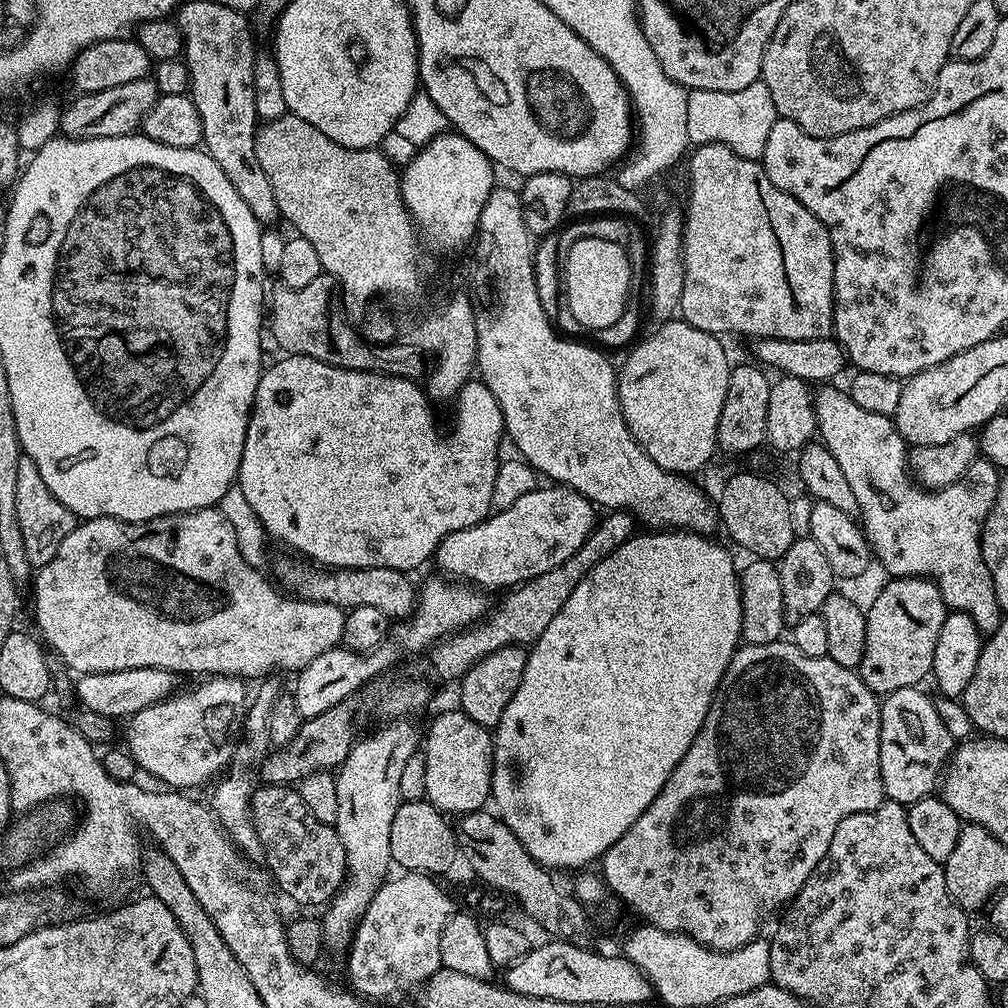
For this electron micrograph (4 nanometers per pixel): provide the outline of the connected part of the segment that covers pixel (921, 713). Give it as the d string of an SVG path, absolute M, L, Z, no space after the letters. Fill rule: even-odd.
M919 687L903 688L887 693L880 705L880 777L887 799L895 804L905 806L918 802L922 798L933 795L942 780L942 773L949 760L952 759L954 741L945 723L935 710L935 702L931 695L920 692Z

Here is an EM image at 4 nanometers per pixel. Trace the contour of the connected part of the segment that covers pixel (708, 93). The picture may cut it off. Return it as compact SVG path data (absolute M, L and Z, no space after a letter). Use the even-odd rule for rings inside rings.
M763 79L754 81L746 90L730 90L715 92L714 90L691 90L688 94L688 113L686 122L690 129L690 140L693 145L725 144L734 154L743 160L760 160L766 150L766 138L770 138L770 126L778 119L774 98L770 98L770 90Z

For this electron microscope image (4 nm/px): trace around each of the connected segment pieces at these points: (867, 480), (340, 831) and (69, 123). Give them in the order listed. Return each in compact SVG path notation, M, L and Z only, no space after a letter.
M820 386L815 389L816 430L830 454L834 454L834 462L842 466L842 474L854 494L859 523L878 564L880 560L881 566L892 578L930 578L938 586L949 609L970 614L981 633L990 634L999 626L1002 613L994 594L990 570L986 570L986 562L982 558L980 530L982 521L988 517L996 501L1001 469L995 468L989 460L977 458L970 470L966 470L966 474L958 478L958 482L935 490L922 488L908 471L909 449L902 434L898 434L893 417L862 410L862 406L850 399L843 387L832 387L836 386Z
M396 718L391 722L388 722L388 725L385 728L380 728L377 732L372 733L370 736L357 739L356 743L352 746L352 752L349 754L344 763L340 765L338 771L335 773L335 779L337 784L337 790L334 793L334 799L336 799L336 820L334 819L334 827L338 838L342 842L342 846L346 850L348 855L348 874L344 878L344 885L341 886L339 892L332 897L330 903L323 909L324 916L322 915L322 923L324 925L324 943L329 949L340 948L343 949L345 945L351 941L352 933L356 931L356 922L362 918L362 914L366 914L366 906L370 906L370 902L374 898L374 894L377 892L380 887L383 886L384 881L389 879L390 871L393 867L392 855L390 854L390 822L394 822L394 814L398 810L398 806L402 803L400 795L398 794L398 777L402 774L402 769L406 766L406 762L410 758L410 754L414 754L421 747L422 744L422 732L415 728L412 725L413 721L408 718Z
M151 78L138 82L125 82L123 86L110 86L110 90L98 90L77 95L76 101L60 114L59 131L74 140L86 138L118 138L133 135L143 125L150 106L160 99L160 92Z

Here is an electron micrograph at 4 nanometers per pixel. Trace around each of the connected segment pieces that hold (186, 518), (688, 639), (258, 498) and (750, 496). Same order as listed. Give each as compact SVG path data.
M219 507L199 508L193 512L175 512L173 516L159 516L146 522L131 524L125 520L115 520L99 516L93 520L77 523L76 528L58 546L54 558L46 562L35 573L36 585L32 588L32 612L36 615L36 628L39 639L49 649L53 648L70 667L73 673L85 672L113 672L127 668L161 668L177 674L183 672L204 672L209 677L239 676L249 678L264 678L269 674L276 674L279 668L285 668L291 674L299 673L318 654L326 654L326 650L341 647L344 639L345 609L339 608L330 602L314 602L291 598L289 595L275 592L264 581L265 575L247 564L238 548L238 538L230 522L220 513Z
M644 530L641 536L640 533L633 535L631 540L626 541L622 546L618 546L618 550L614 550L614 554L602 558L602 562L598 562L598 566L594 566L594 570L590 570L590 574L586 574L586 578L582 578L582 582L578 582L578 586L574 586L574 594L570 594L570 598L566 598L566 606L562 606L562 610L558 610L558 614L554 614L554 622L550 622L550 626L546 626L546 630L542 630L542 638L538 638L535 644L531 645L526 670L522 674L522 682L518 682L518 690L514 690L514 698L506 706L506 710L494 730L492 795L490 800L493 805L496 803L494 808L501 820L513 831L513 834L522 842L522 846L526 848L537 863L549 870L556 870L556 868L587 869L589 866L595 865L604 852L610 850L610 846L614 846L614 842L618 842L618 838L622 838L622 834L626 834L626 830L630 830L630 826L634 826L634 822L638 822L638 818L642 818L646 806L650 806L650 802L654 802L654 798L658 798L666 778L674 770L674 766L678 766L678 762L682 762L686 750L690 750L690 742L694 742L694 738L702 730L702 726L706 722L706 714L712 705L712 697L716 694L716 688L722 682L722 678L732 661L732 656L741 643L741 630L742 598L740 597L738 564L732 561L731 554L722 545L715 544L712 538L707 535L691 530Z
M285 355L277 359L276 364L265 367L260 373L256 397L248 418L238 485L250 502L250 508L260 519L265 533L271 539L273 536L278 543L301 552L296 554L305 561L321 568L393 568L405 574L411 573L411 568L416 568L427 560L429 563L436 548L450 534L482 522L493 511L494 478L498 474L498 466L502 459L500 439L503 441L506 436L502 410L494 394L476 378L464 385L459 396L455 397L455 404L456 425L453 426L449 436L440 436L439 430L436 429L436 420L432 417L433 405L425 389L417 381L406 380L403 376L384 376L380 372L335 368L314 358Z
M736 472L725 482L718 499L718 520L729 538L758 560L780 561L798 538L787 494L774 481L756 472Z

